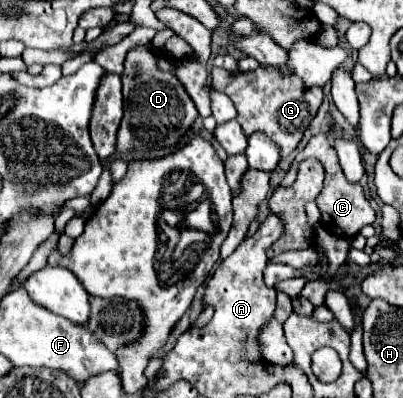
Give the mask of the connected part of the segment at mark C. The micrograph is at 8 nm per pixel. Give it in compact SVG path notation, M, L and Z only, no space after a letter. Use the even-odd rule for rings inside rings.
M314 137L314 139L308 141L308 145L296 155L292 167L288 169L286 177L282 179L282 187L288 187L290 183L294 183L296 173L298 173L298 163L304 161L304 159L308 159L308 157L316 157L316 159L322 163L324 171L326 171L326 175L324 175L324 187L322 187L320 195L316 197L316 205L318 205L320 211L322 211L322 227L328 229L330 233L338 235L338 237L352 239L352 237L356 237L356 235L360 233L360 229L362 229L364 225L372 225L374 219L376 219L376 213L374 213L374 209L370 207L370 201L366 199L366 195L364 195L364 191L362 191L362 187L360 187L358 183L346 181L342 169L340 169L340 163L338 163L336 149L332 149L332 145L328 143L326 137L318 137L318 139Z

